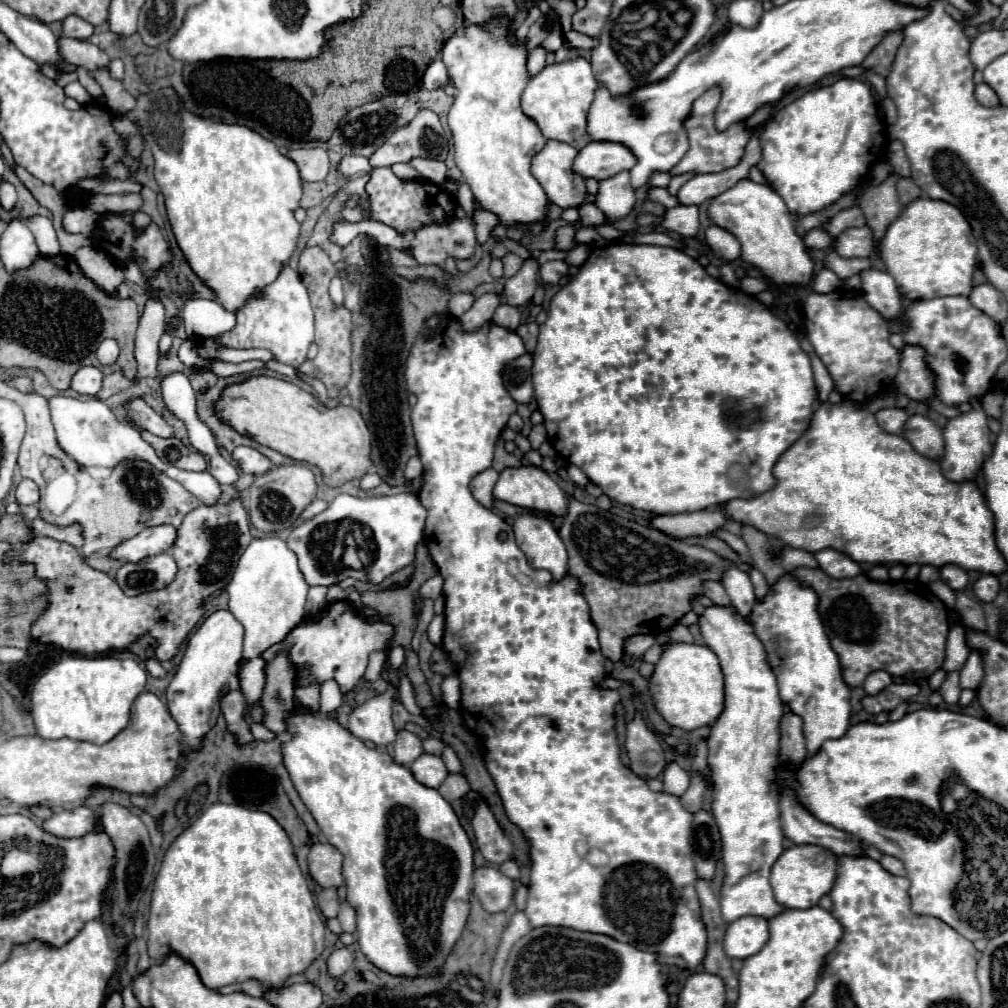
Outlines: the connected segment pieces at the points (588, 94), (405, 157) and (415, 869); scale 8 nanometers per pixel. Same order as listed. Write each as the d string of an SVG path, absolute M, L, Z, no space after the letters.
M578 56L574 60L554 62L554 64L548 64L540 74L530 78L528 86L522 92L522 110L540 126L544 138L556 138L580 150L590 142L586 132L586 116L588 116L588 106L592 104L596 86L598 82L592 76L590 62L586 58Z
M418 110L418 114L412 118L412 122L408 122L406 126L398 128L386 142L384 146L380 146L380 150L376 154L370 156L370 164L374 168L378 166L392 166L398 162L410 162L412 158L434 158L434 160L444 160L448 154L448 138L446 132L436 116L436 112L432 110Z
M294 708L290 718L286 718L286 726L290 740L282 742L282 762L322 834L344 856L342 876L346 900L356 910L360 952L390 976L428 978L440 974L444 960L464 930L474 874L472 844L452 806L438 790L418 784L412 772L396 764L388 752L368 748L342 728L332 714Z

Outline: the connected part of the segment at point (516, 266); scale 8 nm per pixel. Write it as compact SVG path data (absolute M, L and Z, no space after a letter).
M506 254L506 256L502 258L502 262L504 262L504 278L510 278L510 276L516 274L516 270L520 270L520 266L522 266L522 258L516 256L516 254Z

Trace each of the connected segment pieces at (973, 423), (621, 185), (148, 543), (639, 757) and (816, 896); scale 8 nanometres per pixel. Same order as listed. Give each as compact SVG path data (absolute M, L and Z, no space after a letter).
M970 398L970 406L972 406L970 412L950 418L948 424L942 428L944 456L940 458L938 464L942 468L942 474L954 482L972 480L976 476L976 472L980 470L980 462L984 462L984 454L988 454L988 446L992 446L990 444L990 430L986 424L986 414L984 414L980 402L976 398Z
M620 172L598 184L594 206L600 208L606 220L624 220L636 204L636 190L630 186L628 172Z
M152 526L138 536L120 542L108 552L108 556L120 562L140 562L152 554L168 550L168 546L172 546L172 538L176 538L174 526Z
M642 712L626 724L626 752L630 758L630 770L640 778L658 778L666 768L664 750L656 734L646 726Z
M790 846L780 858L774 862L770 872L770 886L774 890L774 898L784 908L806 910L818 904L818 900L830 892L832 882L836 878L836 854L824 850L822 846Z

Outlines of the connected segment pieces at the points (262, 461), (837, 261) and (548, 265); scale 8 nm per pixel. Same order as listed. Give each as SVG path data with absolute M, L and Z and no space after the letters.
M238 446L232 452L232 458L238 462L238 466L246 472L246 474L264 474L266 470L272 468L272 462L268 462L268 458L264 458L258 450L248 448L248 446Z
M834 248L826 250L826 258L824 258L824 266L830 268L832 272L838 274L838 278L848 278L852 274L858 274L860 270L868 270L870 268L870 260L868 258L842 258L834 252Z
M550 260L540 266L540 280L544 284L558 284L558 280L568 272L568 264L564 260Z

